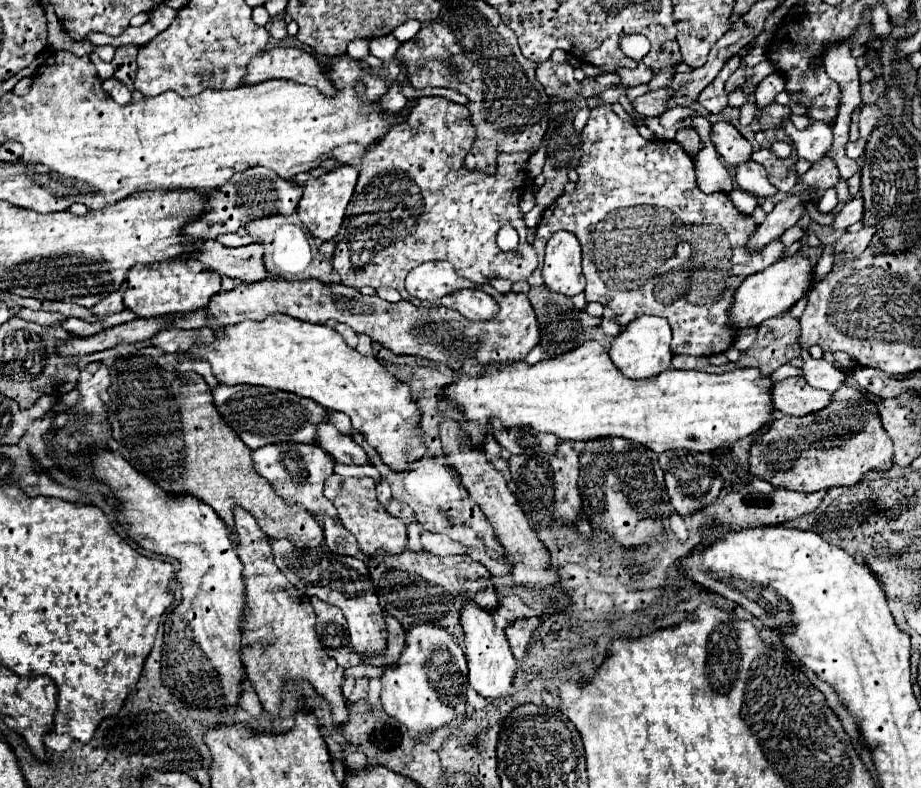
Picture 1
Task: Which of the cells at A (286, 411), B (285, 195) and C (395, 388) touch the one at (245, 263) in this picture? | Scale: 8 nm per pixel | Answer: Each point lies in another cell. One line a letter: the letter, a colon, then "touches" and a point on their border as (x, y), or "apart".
A: apart
B: touches (206, 239)
C: apart

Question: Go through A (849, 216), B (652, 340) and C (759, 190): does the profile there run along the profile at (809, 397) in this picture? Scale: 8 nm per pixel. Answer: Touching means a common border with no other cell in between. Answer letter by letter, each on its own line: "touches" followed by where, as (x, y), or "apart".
A: apart
B: apart
C: apart

